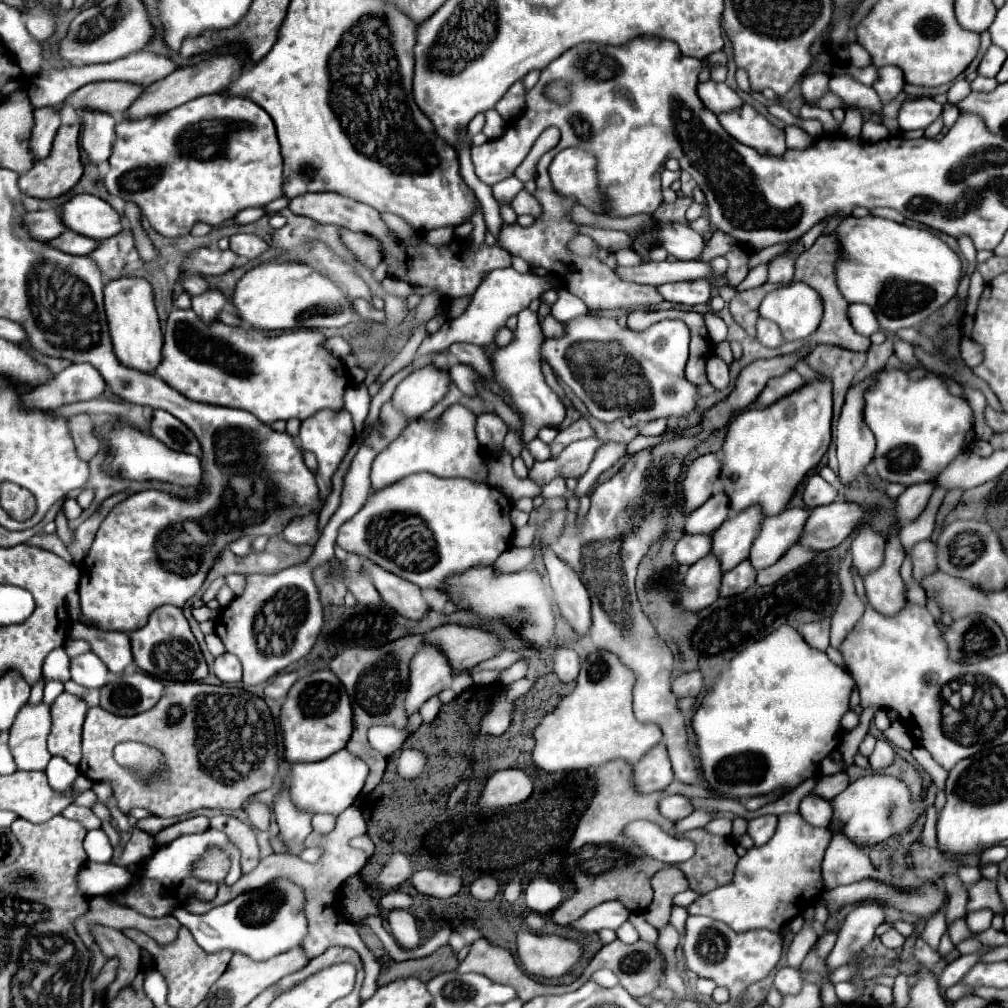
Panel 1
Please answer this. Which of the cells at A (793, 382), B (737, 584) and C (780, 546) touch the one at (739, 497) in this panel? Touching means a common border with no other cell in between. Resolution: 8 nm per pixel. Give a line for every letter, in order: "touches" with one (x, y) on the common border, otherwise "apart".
A: touches (779, 399)
B: apart
C: touches (775, 515)

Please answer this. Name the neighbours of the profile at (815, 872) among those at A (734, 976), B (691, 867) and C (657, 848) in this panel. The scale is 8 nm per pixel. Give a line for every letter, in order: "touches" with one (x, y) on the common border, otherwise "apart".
A: touches (730, 927)
B: touches (725, 884)
C: apart

